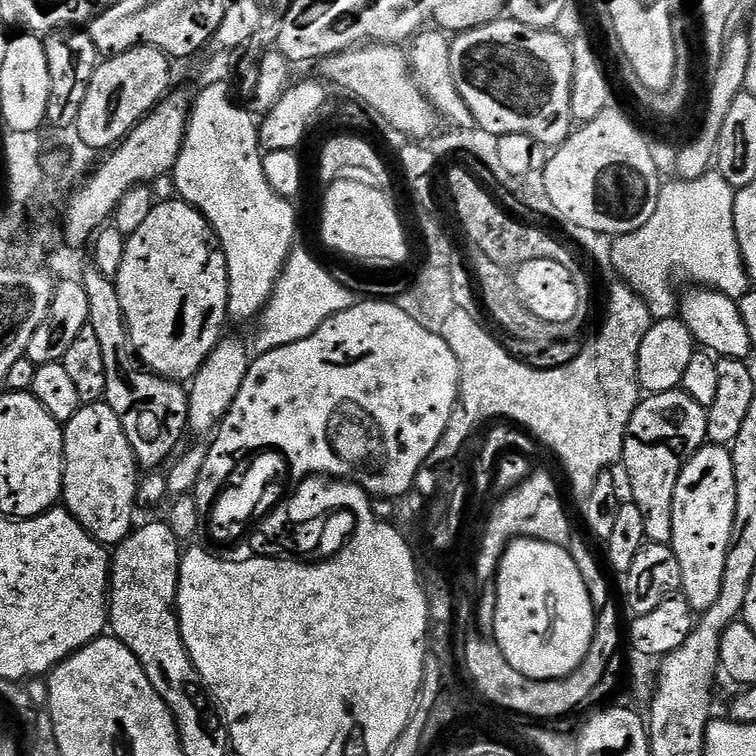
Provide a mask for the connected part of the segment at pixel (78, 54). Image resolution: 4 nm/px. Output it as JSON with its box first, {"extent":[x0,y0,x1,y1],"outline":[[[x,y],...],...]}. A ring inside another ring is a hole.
{"extent":[43,26,102,131],"outline":[[[76,26],[47,33],[43,37],[46,50],[46,62],[50,62],[51,92],[50,103],[47,107],[47,123],[68,131],[75,127],[82,101],[89,90],[90,79],[94,70],[100,64],[102,53],[96,49],[91,36]]]}

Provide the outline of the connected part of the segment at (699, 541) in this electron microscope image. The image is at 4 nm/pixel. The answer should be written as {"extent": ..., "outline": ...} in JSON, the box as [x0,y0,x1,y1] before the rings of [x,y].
{"extent":[670,443,736,614],"outline":[[[705,443],[688,459],[674,490],[674,534],[670,547],[682,566],[682,595],[699,614],[714,606],[722,591],[722,570],[732,541],[736,513],[734,462],[727,447]]]}

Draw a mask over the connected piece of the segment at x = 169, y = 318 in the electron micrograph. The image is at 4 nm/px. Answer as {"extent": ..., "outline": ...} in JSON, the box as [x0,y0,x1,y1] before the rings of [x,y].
{"extent":[114,198,229,382],"outline":[[[173,198],[173,200],[161,199],[154,206],[154,210],[150,210],[150,215],[146,218],[146,222],[142,222],[142,226],[138,226],[138,230],[134,230],[127,237],[124,253],[122,254],[122,262],[119,270],[116,271],[114,283],[118,290],[118,298],[122,302],[124,322],[128,326],[128,336],[132,339],[134,350],[140,361],[144,363],[145,368],[149,368],[151,372],[157,372],[158,375],[164,376],[168,380],[177,382],[191,381],[192,377],[198,374],[198,370],[206,362],[208,355],[216,349],[216,343],[225,335],[224,324],[227,325],[229,323],[228,263],[224,257],[224,250],[220,246],[220,241],[216,239],[215,232],[208,225],[208,220],[197,208],[193,208],[185,200],[179,198]]]}

